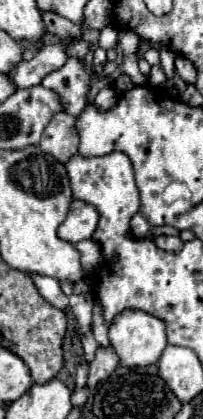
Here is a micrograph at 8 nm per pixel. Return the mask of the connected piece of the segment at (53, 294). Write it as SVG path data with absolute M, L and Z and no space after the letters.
M30 274L30 278L32 278L34 286L38 288L38 292L42 294L42 298L44 298L48 304L52 304L52 306L56 306L56 308L60 308L60 310L66 310L66 308L68 308L68 298L66 298L66 294L60 290L58 280L48 278L48 276L40 276L40 274Z

